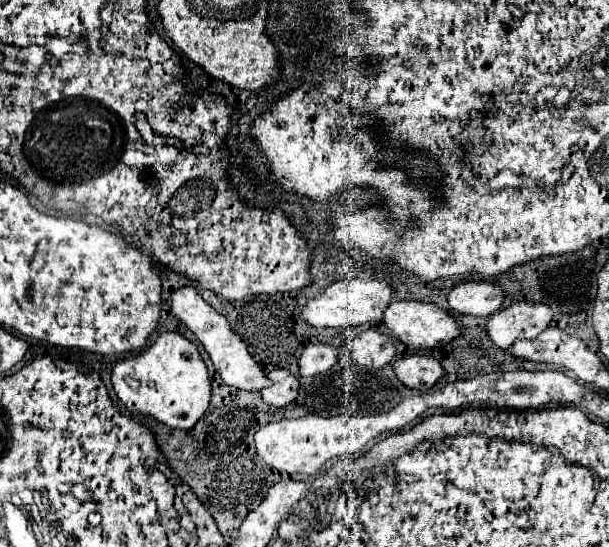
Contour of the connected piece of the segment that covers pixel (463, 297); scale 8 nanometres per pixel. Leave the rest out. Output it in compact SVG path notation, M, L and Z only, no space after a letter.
M492 280L484 282L462 282L456 284L448 294L450 310L476 318L488 318L498 312L504 300L504 292Z

